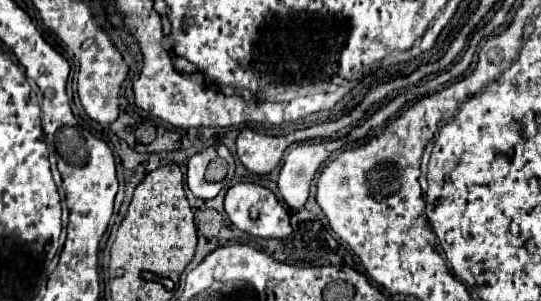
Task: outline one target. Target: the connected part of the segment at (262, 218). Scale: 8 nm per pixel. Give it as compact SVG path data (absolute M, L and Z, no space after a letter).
M234 184L224 200L224 208L226 214L230 218L230 222L252 234L252 236L260 236L260 238L286 238L292 232L290 226L290 216L288 212L282 208L282 204L278 202L278 198L264 186L260 184Z

